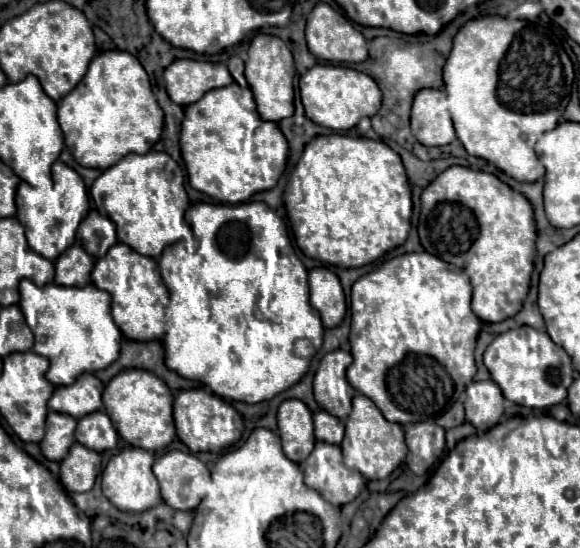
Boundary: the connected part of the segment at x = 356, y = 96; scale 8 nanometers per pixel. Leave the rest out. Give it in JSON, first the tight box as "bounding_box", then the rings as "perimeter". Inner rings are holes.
{"bounding_box":[300,66,380,130],"perimeter":[[[314,66],[300,78],[300,96],[306,110],[306,116],[326,128],[332,130],[350,130],[360,118],[374,116],[380,110],[380,88],[378,84],[364,72],[346,68],[346,66]]]}

